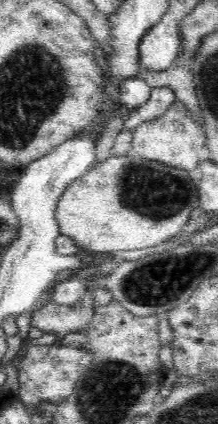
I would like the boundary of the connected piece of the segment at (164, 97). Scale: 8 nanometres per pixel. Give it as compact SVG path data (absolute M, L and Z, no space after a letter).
M166 86L153 87L149 100L140 107L126 112L126 119L123 124L124 130L132 131L141 124L156 120L163 116L170 104L175 102L174 92Z

